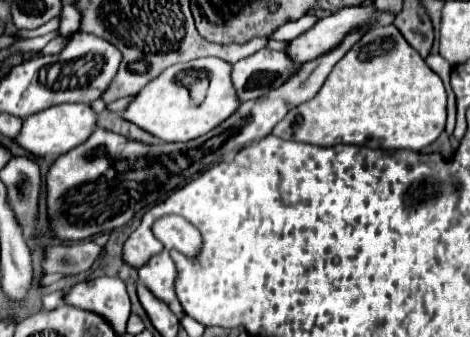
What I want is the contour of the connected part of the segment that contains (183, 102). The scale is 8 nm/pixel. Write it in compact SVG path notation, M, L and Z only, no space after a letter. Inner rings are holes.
M197 58L163 70L129 102L129 106L121 112L121 118L163 142L187 142L219 126L237 110L237 106L239 102L231 84L231 66L219 58ZM183 78L187 84L183 84ZM195 82L207 82L207 94L201 104L195 104L191 90L187 88Z

